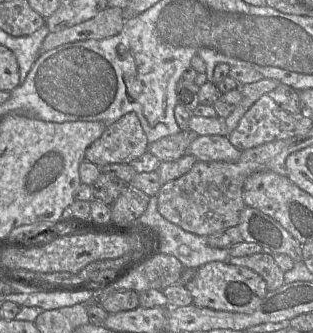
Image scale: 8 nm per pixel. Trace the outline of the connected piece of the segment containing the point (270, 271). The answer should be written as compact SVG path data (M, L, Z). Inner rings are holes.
M265 251L249 256L230 256L228 262L247 267L259 274L265 281L268 291L273 291L284 284L284 272L276 264L273 256Z

